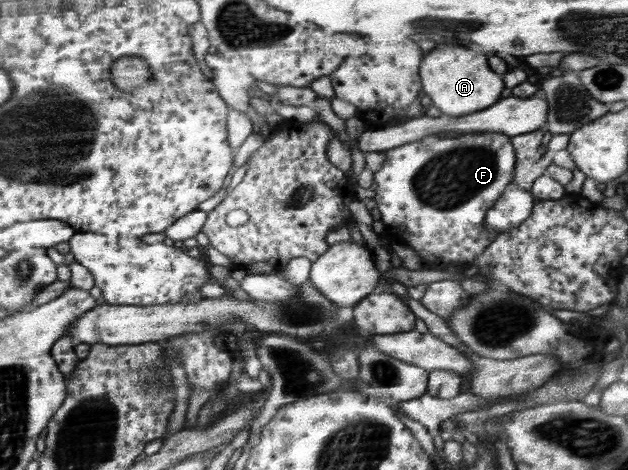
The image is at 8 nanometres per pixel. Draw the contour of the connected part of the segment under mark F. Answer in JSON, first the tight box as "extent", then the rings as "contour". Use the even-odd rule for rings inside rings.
{"extent":[374,132,516,270],"contour":[[[473,132],[457,137],[433,134],[384,154],[382,167],[374,173],[374,199],[381,212],[380,220],[394,240],[411,247],[421,256],[423,268],[447,270],[452,265],[469,266],[487,251],[488,245],[501,232],[485,228],[485,215],[513,181],[516,151],[512,136],[497,132]]]}

